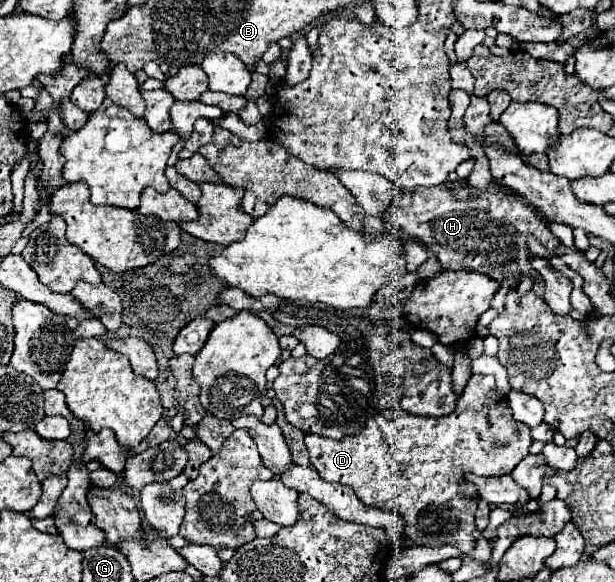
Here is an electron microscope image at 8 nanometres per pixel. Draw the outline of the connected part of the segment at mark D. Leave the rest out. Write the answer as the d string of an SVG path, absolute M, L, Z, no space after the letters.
M471 376L469 384L465 386L461 398L457 400L457 408L447 414L447 416L439 416L439 418L431 418L431 416L413 416L409 412L405 412L403 408L389 408L389 410L383 410L379 414L375 414L373 418L367 420L367 424L361 428L359 434L355 436L343 436L341 440L331 440L331 438L323 438L319 434L305 434L305 446L309 450L309 460L311 460L311 466L319 472L319 476L325 480L325 482L339 482L339 484L345 484L349 488L353 488L353 492L357 494L357 498L367 504L367 506L373 506L373 508L381 508L381 510L393 510L393 512L399 512L405 522L407 522L407 538L413 542L413 544L419 544L419 546L445 546L445 544L451 544L455 548L459 548L465 556L473 558L473 560L479 560L479 562L487 562L491 558L491 544L481 536L481 532L477 530L475 526L475 510L477 510L477 494L463 494L463 486L465 486L465 474L467 472L475 472L477 476L505 476L505 474L511 474L513 468L529 454L529 446L531 446L533 438L531 438L531 430L529 426L525 424L517 424L513 420L513 414L511 414L511 408L507 404L507 398L501 396L497 390L495 390L495 378L493 376Z

